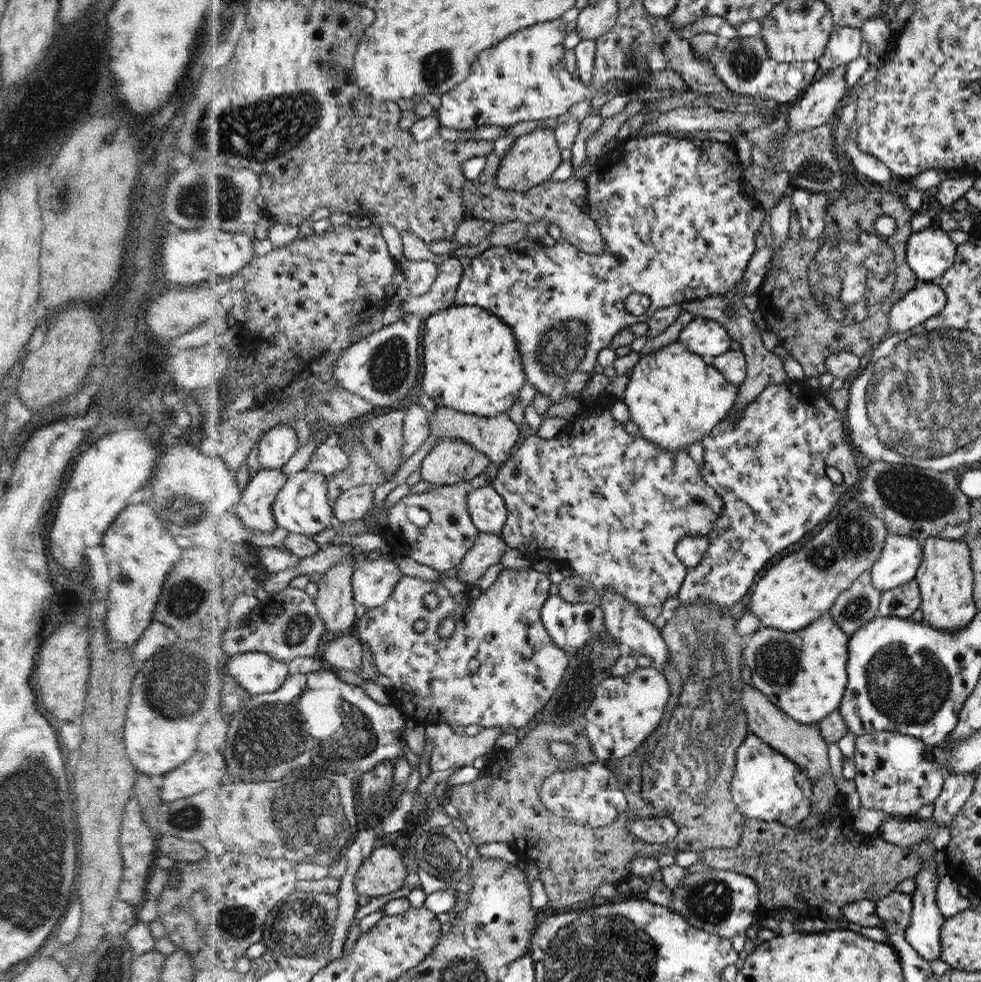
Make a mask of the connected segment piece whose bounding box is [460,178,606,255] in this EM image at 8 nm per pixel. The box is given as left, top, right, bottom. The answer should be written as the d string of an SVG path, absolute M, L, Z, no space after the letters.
M467 179L460 193L462 206L467 215L474 219L484 219L495 225L512 222L512 220L530 224L544 220L556 225L562 231L562 239L588 255L600 255L605 251L606 243L602 239L594 220L580 210L574 200L586 197L587 184L585 179L568 179L562 182L549 180L532 187L525 192L502 191L497 182L478 183L478 179Z

